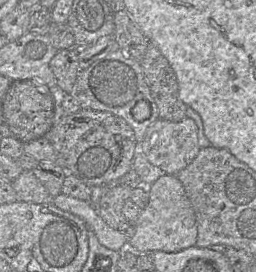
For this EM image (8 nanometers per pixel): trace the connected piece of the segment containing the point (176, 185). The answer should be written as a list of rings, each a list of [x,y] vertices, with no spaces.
[[[164,174],[147,187],[149,201],[140,211],[139,217],[130,226],[128,247],[138,254],[150,254],[155,251],[178,252],[196,246],[197,225],[193,207],[185,193],[184,187],[176,175]]]

